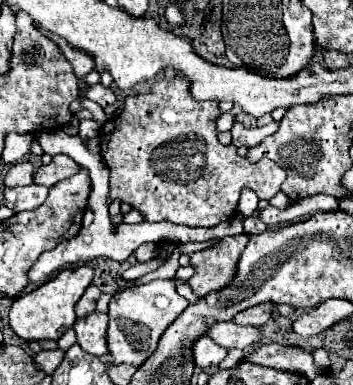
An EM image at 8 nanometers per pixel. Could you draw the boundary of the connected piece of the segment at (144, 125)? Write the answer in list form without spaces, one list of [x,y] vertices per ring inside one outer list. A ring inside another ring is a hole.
[[[177,74],[175,78],[165,78],[165,80],[157,82],[151,88],[149,94],[131,94],[131,96],[127,96],[123,112],[117,118],[107,120],[103,124],[103,128],[101,128],[101,156],[103,156],[103,160],[105,160],[105,164],[107,164],[109,172],[111,172],[111,200],[127,202],[129,206],[139,210],[145,216],[147,222],[173,222],[173,224],[183,224],[183,226],[191,226],[191,228],[197,228],[197,226],[213,228],[213,226],[217,226],[217,224],[221,224],[225,220],[231,220],[237,214],[237,200],[239,200],[243,188],[253,190],[259,196],[259,200],[271,200],[279,192],[279,188],[281,188],[281,184],[285,180],[285,170],[279,164],[271,162],[271,160],[261,160],[257,164],[251,164],[247,158],[237,156],[237,148],[233,144],[231,146],[223,146],[217,140],[217,128],[215,128],[215,122],[221,116],[219,102],[215,102],[215,100],[197,102],[197,100],[193,100],[189,88],[191,88],[191,80],[187,76]]]

